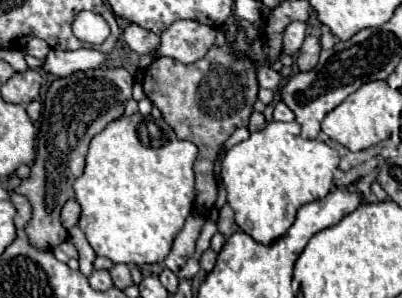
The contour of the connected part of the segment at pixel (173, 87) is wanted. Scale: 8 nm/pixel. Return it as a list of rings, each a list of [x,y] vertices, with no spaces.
[[[236,36],[236,42],[226,44],[224,48],[212,46],[204,58],[192,64],[180,64],[176,60],[164,58],[156,60],[148,72],[144,72],[144,92],[152,100],[152,104],[162,112],[162,118],[176,132],[178,140],[188,140],[196,144],[198,158],[194,164],[196,186],[194,186],[194,212],[200,216],[208,216],[216,196],[218,186],[214,180],[214,160],[222,144],[232,136],[232,132],[240,126],[248,126],[252,104],[258,96],[258,80],[256,68],[250,60],[234,58],[234,50],[246,52],[248,44],[244,44],[244,36]]]

